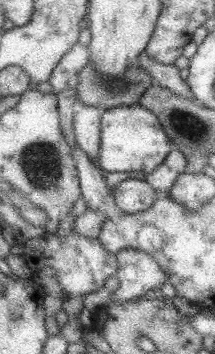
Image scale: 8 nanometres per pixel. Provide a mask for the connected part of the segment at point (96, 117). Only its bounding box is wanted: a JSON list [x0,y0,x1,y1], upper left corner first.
[72,101,101,162]

